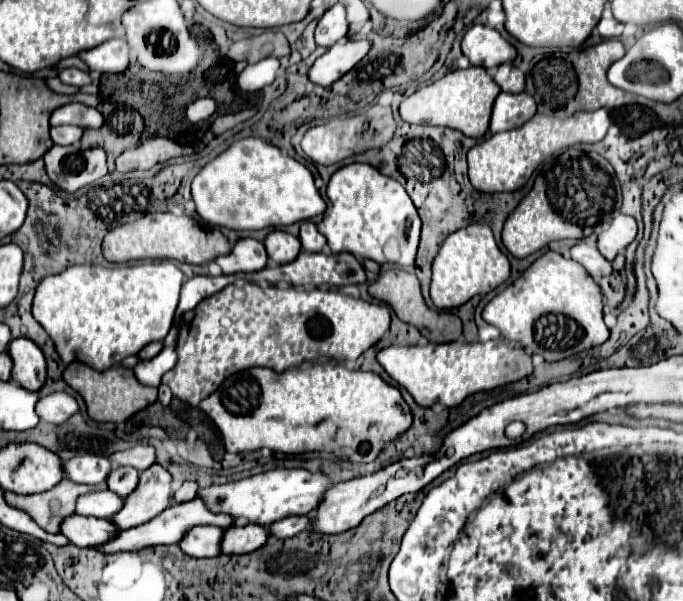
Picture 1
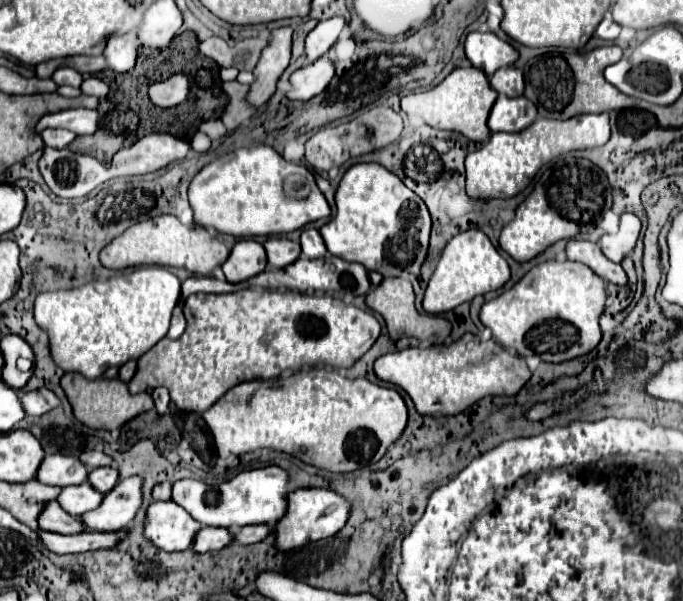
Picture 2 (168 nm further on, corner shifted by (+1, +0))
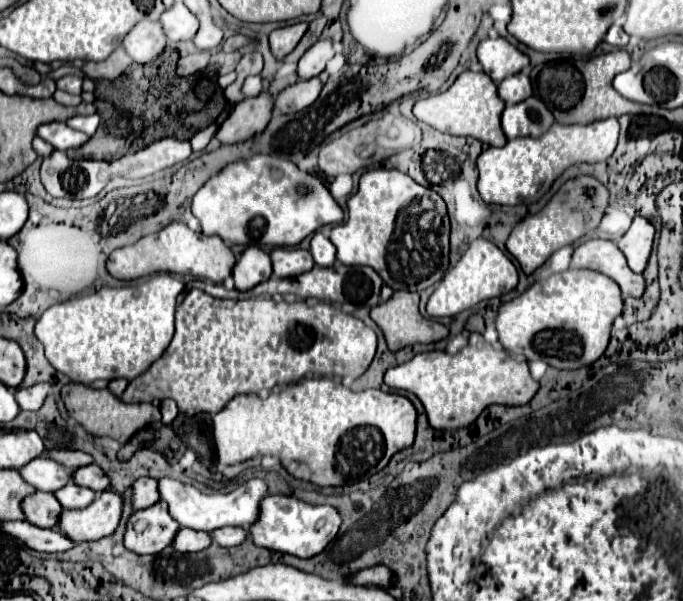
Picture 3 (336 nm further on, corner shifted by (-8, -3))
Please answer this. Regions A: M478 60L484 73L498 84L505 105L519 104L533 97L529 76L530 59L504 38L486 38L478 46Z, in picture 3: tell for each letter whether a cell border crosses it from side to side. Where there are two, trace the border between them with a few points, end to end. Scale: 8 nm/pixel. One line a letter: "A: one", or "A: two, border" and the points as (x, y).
A: two, border (525, 70), (507, 75), (498, 84)

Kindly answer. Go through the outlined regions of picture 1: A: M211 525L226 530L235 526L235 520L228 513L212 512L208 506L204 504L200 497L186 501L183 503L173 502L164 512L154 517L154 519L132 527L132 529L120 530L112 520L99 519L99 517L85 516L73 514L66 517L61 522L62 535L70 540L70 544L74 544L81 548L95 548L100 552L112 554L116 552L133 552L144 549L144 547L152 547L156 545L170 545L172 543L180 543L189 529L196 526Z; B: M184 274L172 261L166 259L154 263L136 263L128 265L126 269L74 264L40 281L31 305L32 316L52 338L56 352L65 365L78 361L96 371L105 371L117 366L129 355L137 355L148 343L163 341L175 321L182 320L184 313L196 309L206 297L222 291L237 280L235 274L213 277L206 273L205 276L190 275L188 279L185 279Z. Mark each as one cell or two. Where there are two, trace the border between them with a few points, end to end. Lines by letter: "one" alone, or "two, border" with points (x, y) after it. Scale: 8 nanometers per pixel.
A: two, border (121, 532), (118, 532), (110, 540), (99, 544), (95, 548)
B: two, border (186, 279), (180, 287), (178, 302), (174, 311), (175, 320)

